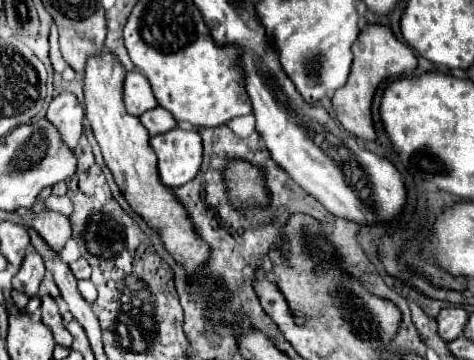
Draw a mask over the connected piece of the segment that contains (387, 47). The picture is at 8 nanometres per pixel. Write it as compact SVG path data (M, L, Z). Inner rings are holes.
M367 24L363 28L363 32L359 32L355 44L353 44L353 66L351 66L351 74L349 80L343 88L339 88L333 98L333 110L337 120L343 124L343 128L351 134L355 134L361 140L375 140L375 128L373 128L373 120L371 120L371 100L375 94L375 88L379 86L379 82L383 82L385 78L399 76L405 74L409 70L415 70L417 60L413 56L413 52L401 44L393 32L383 26L383 24Z

